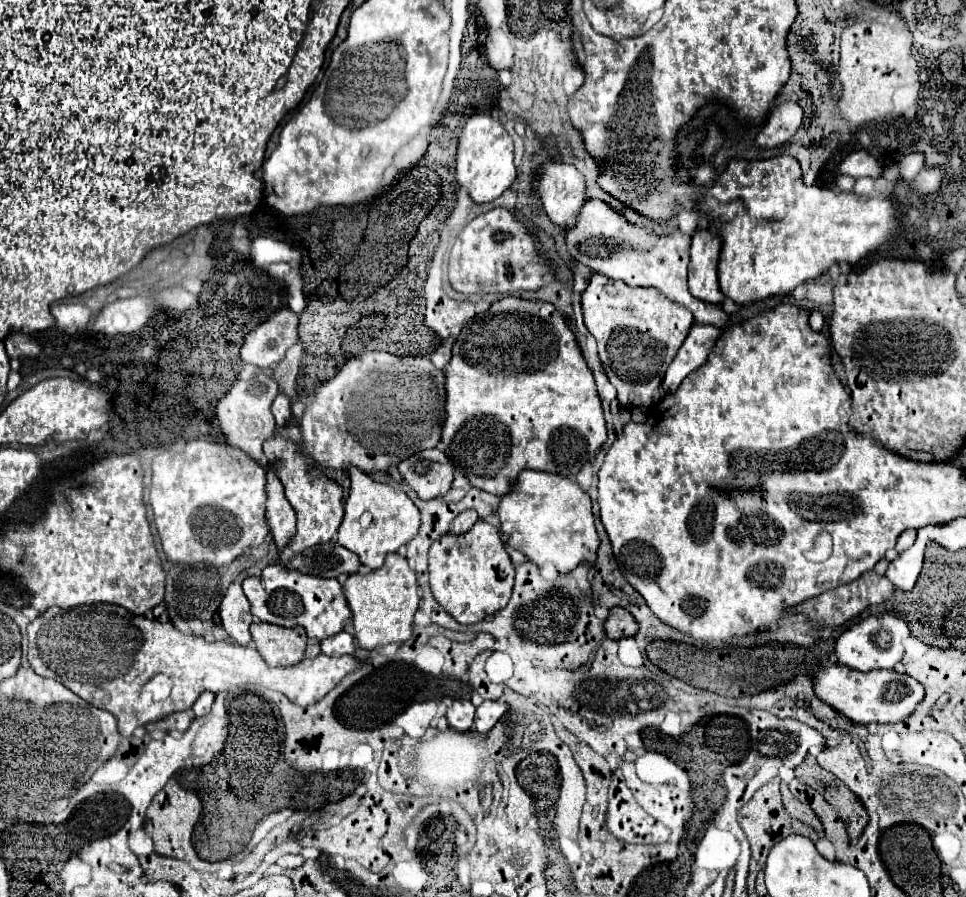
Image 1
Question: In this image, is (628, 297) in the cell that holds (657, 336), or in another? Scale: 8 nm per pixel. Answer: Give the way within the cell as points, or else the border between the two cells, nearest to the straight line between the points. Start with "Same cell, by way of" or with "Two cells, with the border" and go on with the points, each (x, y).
Same cell, by way of (655, 330)

